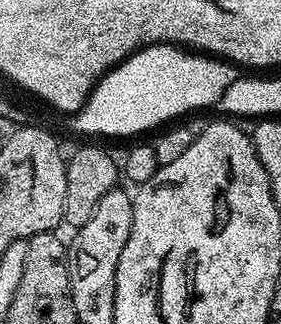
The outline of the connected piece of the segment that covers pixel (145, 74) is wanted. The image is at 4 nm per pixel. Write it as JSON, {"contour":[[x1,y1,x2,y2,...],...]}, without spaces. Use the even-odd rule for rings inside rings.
{"contour":[[158,43,156,45,146,46,144,49,138,50,136,53,127,57,125,61,114,67,113,70,110,70,109,73,97,83,89,97,86,98,86,102,81,109,79,109,75,115,71,115,67,119,68,126,72,133,78,133,84,136,92,136,94,134,98,136,134,136,188,112,206,108,210,105,212,105,212,107,217,105,228,86,237,80,239,76,239,71,235,65,213,55,204,55,200,52,195,52,173,43]]}

